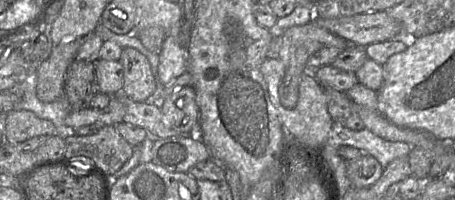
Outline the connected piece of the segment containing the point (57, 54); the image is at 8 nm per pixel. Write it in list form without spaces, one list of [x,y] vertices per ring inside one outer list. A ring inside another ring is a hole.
[[[76,38],[53,46],[49,57],[35,72],[35,87],[38,99],[44,103],[53,102],[64,93],[64,79],[69,65],[86,38]]]

